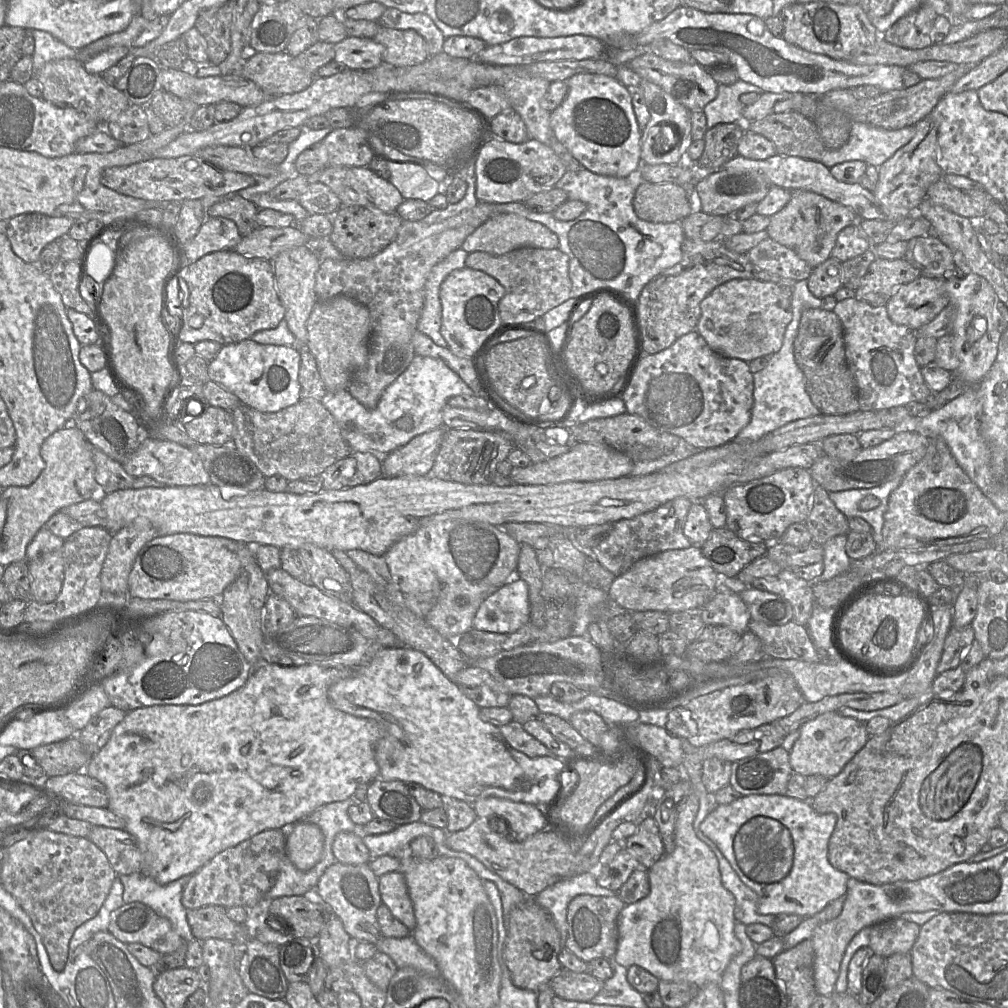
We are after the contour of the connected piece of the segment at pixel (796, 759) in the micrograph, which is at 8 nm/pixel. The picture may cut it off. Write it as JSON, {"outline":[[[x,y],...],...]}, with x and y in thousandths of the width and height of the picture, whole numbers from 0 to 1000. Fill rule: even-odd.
{"outline":[[[819,706],[794,721],[793,731],[783,744],[784,759],[788,767],[798,771],[815,769],[823,773],[834,766],[857,741],[862,731],[858,717],[834,710],[831,706]]]}

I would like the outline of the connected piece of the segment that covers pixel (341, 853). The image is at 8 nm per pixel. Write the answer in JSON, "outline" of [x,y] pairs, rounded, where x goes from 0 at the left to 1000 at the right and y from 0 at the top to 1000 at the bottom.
{"outline":[[[337,825],[329,837],[334,855],[340,857],[366,857],[369,853],[366,843],[356,825]]]}

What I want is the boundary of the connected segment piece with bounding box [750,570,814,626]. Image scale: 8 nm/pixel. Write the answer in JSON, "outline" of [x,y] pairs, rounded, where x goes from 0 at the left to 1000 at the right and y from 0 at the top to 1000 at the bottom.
{"outline":[[[776,565],[769,571],[750,573],[744,581],[780,594],[787,604],[786,615],[792,620],[801,621],[808,603],[805,578],[793,573],[785,565]]]}

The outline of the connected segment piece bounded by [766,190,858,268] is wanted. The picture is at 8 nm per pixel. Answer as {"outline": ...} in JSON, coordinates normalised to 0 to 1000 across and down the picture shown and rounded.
{"outline":[[[788,188],[783,200],[764,215],[760,230],[766,238],[786,247],[809,266],[824,255],[832,230],[850,220],[851,216],[844,207],[811,191]]]}

